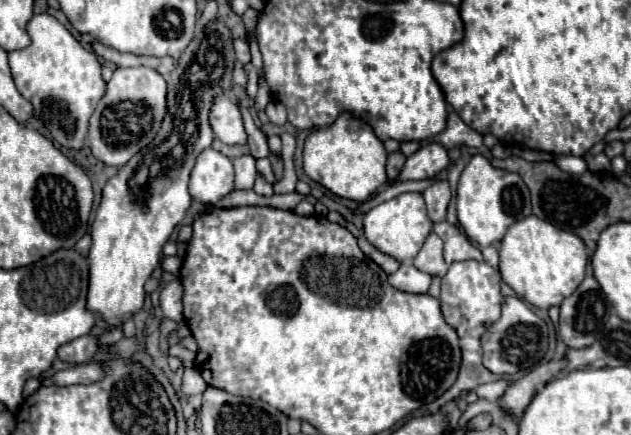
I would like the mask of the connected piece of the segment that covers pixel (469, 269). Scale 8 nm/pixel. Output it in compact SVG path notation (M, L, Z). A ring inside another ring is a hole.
M457 261L441 277L441 311L445 321L459 333L459 337L481 337L489 325L501 315L503 295L499 291L501 275L485 261Z

